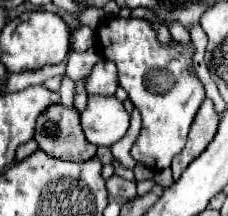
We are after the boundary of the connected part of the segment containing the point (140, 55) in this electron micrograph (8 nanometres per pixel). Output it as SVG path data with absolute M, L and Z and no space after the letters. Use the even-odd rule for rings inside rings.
M132 18L104 20L96 30L96 38L98 52L118 66L120 86L128 92L132 104L142 114L142 130L130 156L154 172L170 168L172 158L184 148L190 124L204 100L202 82L188 72L194 48L182 48L180 44L174 48L162 48L152 26L146 20ZM174 86L178 86L178 90L172 90Z

